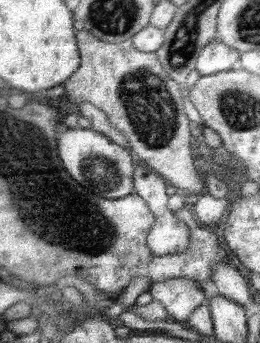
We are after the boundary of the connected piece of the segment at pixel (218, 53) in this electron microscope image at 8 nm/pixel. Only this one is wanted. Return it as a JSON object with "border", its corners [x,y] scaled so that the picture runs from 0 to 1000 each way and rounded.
{"border":[[[850,111],[804,125],[773,155],[758,178],[758,207],[769,224],[815,219],[846,210],[869,210],[900,201],[908,178],[923,172],[923,152],[908,143],[846,125]]]}

